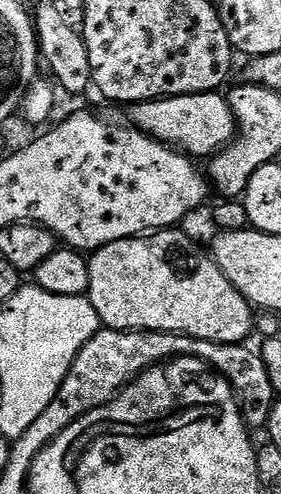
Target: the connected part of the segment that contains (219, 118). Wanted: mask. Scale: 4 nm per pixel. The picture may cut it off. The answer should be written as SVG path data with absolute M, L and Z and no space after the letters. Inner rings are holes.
M221 91L152 99L146 103L136 104L132 111L131 123L138 131L161 143L167 143L176 150L184 151L190 157L211 157L222 147L233 142L233 137L237 134L233 110L228 98Z

